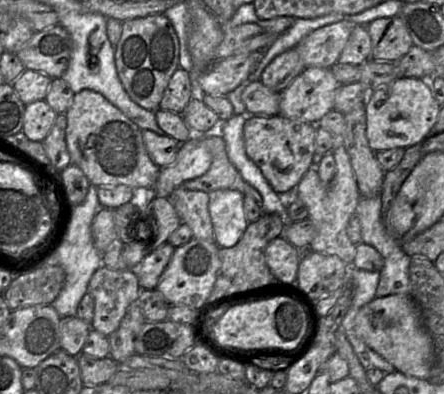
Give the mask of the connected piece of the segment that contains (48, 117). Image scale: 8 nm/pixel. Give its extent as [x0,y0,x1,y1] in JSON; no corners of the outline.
[22,100,57,142]

